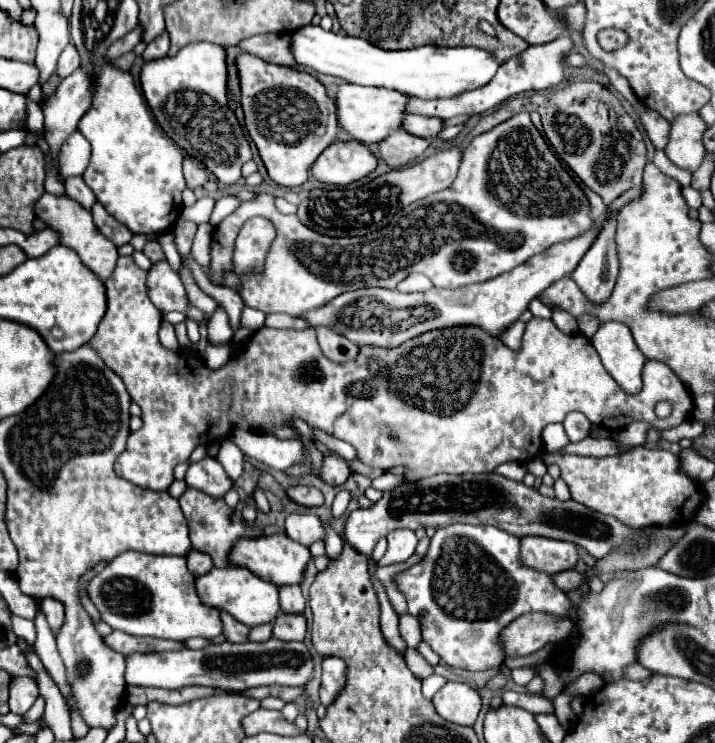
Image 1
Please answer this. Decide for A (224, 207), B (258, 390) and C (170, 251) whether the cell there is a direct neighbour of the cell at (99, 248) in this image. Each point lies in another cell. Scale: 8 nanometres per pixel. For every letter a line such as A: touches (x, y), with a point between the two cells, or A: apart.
A: apart
B: touches (112, 269)
C: apart

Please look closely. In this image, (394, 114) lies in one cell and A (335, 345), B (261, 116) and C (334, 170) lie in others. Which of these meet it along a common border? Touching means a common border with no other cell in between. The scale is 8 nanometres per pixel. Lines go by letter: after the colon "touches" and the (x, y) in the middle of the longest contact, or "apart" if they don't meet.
A: apart
B: touches (336, 113)
C: touches (360, 141)

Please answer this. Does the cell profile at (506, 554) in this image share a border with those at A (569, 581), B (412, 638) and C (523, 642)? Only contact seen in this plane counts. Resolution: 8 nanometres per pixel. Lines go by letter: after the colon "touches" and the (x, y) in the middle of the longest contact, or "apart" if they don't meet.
A: touches (556, 586)
B: touches (418, 622)
C: touches (519, 616)

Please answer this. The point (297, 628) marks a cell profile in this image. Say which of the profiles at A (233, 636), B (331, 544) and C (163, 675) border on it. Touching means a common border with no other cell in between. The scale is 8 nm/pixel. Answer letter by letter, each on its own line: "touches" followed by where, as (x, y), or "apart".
A: apart
B: apart
C: touches (285, 640)

